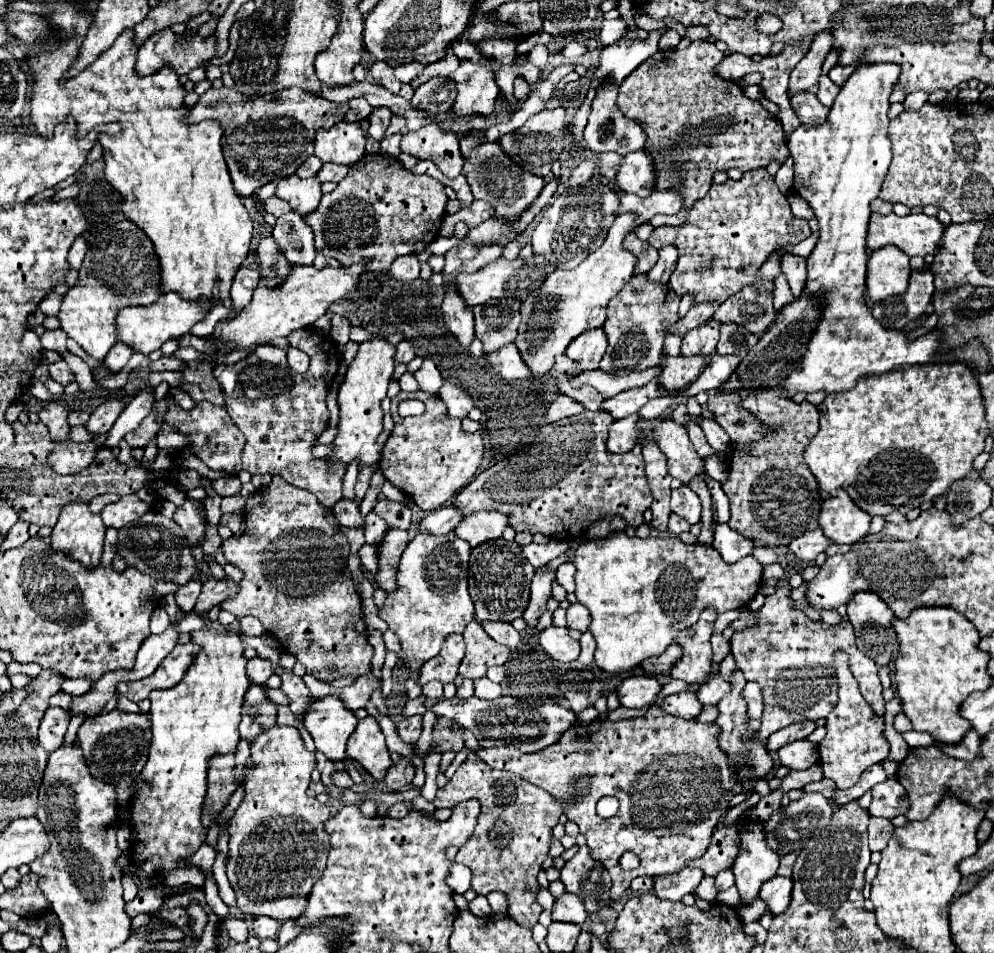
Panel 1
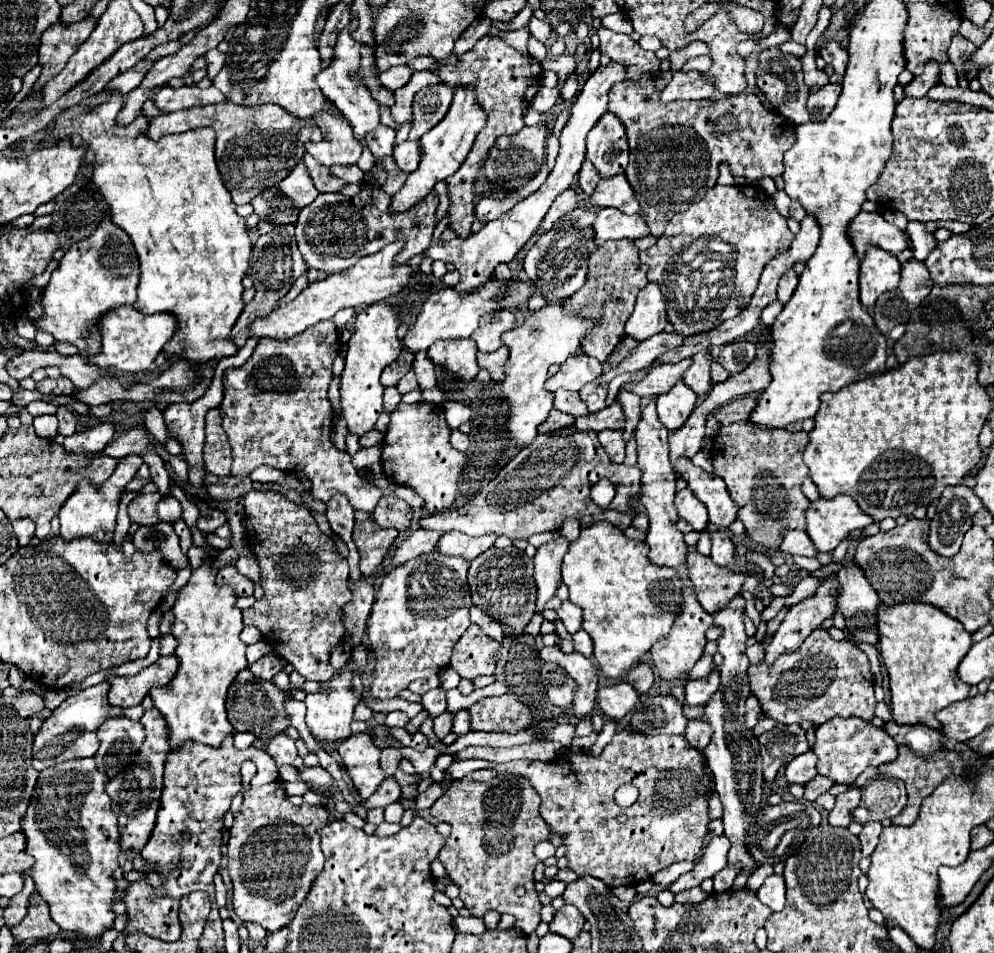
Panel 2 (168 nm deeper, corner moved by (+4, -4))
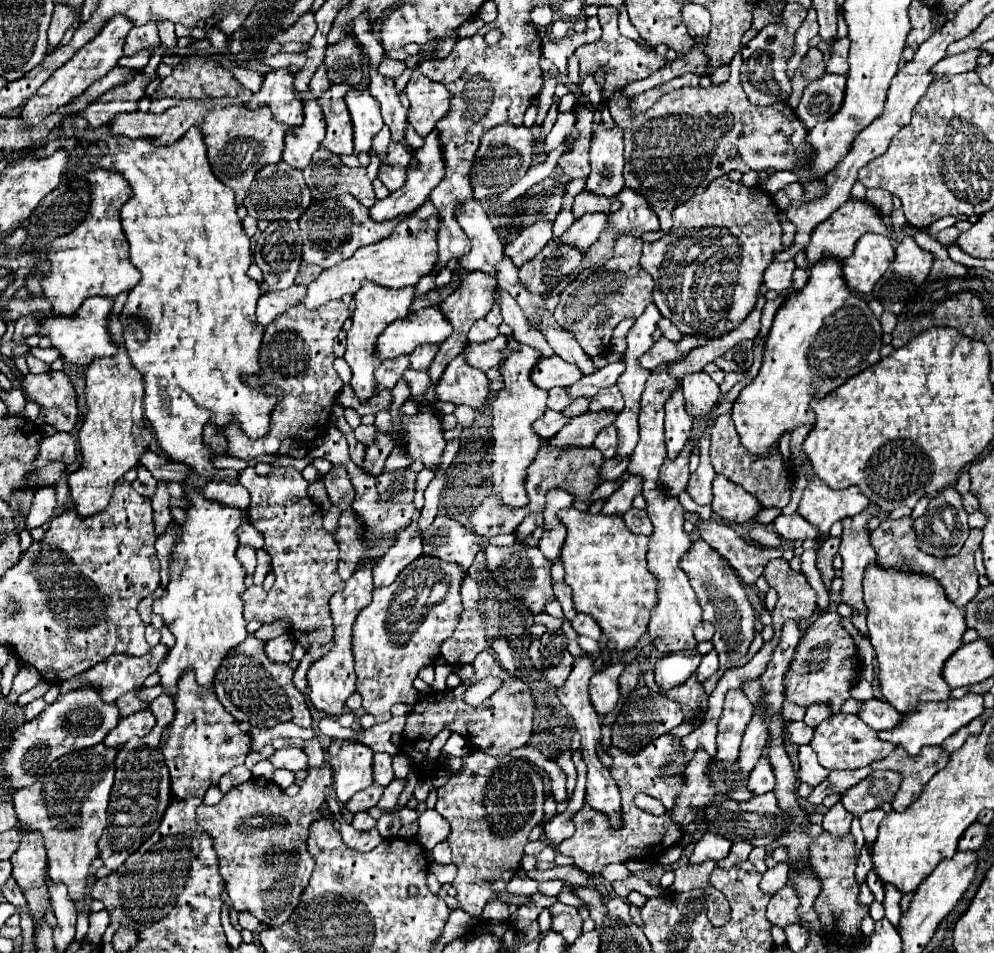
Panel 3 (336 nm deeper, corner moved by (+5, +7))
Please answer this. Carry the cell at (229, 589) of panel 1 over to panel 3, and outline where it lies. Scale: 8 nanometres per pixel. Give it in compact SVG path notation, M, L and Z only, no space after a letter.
M239 546L237 548L237 558L243 564L243 568L247 570L247 574L255 572L255 548L253 546Z

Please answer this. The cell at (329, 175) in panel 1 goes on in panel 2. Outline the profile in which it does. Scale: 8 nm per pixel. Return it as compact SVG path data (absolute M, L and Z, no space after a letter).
M334 165L334 167L330 167L330 171L332 171L332 175L334 177L338 177L338 179L342 179L344 183L362 183L362 179L364 179L364 173L358 169L358 165Z

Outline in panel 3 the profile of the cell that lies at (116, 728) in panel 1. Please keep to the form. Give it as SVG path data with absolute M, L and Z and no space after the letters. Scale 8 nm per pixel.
M141 710L137 714L121 718L117 728L107 734L103 744L111 746L111 748L121 748L129 738L143 736L143 734L151 732L153 726L155 726L155 716L151 714L151 710Z

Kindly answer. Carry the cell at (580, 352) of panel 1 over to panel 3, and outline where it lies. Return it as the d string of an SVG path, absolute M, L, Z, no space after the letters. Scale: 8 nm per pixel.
M557 354L549 358L539 358L535 368L531 370L531 380L541 390L551 390L553 386L571 386L581 378L581 370L575 364L565 362Z

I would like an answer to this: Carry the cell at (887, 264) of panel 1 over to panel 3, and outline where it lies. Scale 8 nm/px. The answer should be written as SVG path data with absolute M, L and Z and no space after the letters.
M863 234L853 254L841 262L843 278L851 290L869 294L895 258L893 242L883 234Z

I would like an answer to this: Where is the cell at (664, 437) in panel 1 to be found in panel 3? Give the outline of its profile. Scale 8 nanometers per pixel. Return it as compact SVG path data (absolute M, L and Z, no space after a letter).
M725 476L713 480L713 512L727 522L751 522L761 510L761 504L755 496L745 492L739 486L733 486Z

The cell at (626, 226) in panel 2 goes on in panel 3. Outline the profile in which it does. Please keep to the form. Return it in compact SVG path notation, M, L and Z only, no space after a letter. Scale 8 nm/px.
M585 214L581 220L573 222L573 226L557 240L557 244L585 252L599 238L599 232L607 226L607 214Z

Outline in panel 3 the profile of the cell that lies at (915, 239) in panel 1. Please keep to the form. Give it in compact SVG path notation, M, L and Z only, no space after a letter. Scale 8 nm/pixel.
M847 200L843 206L839 206L839 210L835 210L835 214L831 214L831 218L827 218L827 222L821 222L813 232L811 232L811 240L805 248L807 254L807 262L811 266L819 264L825 258L835 258L835 260L845 260L853 254L853 248L857 244L857 238L863 236L865 232L875 232L875 234L887 234L887 228L883 226L883 218L875 212L875 208L871 208L869 204L861 202L861 200Z

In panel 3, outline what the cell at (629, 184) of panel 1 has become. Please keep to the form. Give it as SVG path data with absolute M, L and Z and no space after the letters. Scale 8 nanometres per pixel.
M581 192L573 200L573 216L581 218L583 214L593 214L593 212L605 212L611 214L619 210L619 200L617 198L603 198L603 196L593 196L589 192Z

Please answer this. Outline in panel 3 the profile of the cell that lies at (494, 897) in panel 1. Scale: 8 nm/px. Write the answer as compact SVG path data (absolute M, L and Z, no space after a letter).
M491 898L485 908L483 908L483 914L481 914L487 922L509 922L509 906L501 900L501 898Z

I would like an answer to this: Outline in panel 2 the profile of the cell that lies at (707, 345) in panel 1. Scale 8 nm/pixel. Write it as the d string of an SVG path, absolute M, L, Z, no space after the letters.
M706 349L704 353L694 353L690 359L692 359L692 365L684 373L684 383L696 395L704 395L704 393L708 393L708 389L712 385L712 379L710 379L710 363L712 363L710 349Z

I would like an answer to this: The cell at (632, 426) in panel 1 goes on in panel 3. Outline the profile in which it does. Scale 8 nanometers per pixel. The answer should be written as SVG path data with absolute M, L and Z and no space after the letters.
M611 424L611 426L607 426L605 430L601 430L601 432L597 434L593 446L595 446L597 450L601 450L601 454L603 454L605 458L613 458L615 452L617 452L617 430L615 430L615 426Z

